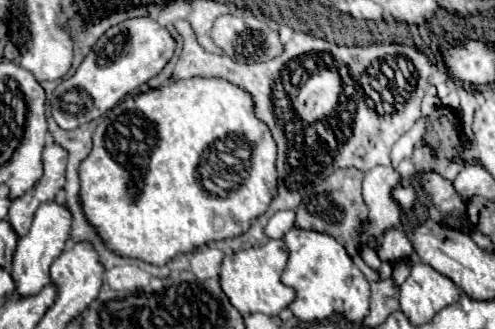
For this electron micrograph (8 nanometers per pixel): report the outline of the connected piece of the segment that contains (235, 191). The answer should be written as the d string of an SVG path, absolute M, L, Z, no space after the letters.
M192 77L186 81L172 81L158 89L150 89L142 95L130 95L124 101L120 101L112 111L108 111L94 131L94 147L86 161L82 161L78 173L82 211L86 213L86 221L90 221L90 225L96 229L98 237L102 237L104 245L120 257L136 257L152 265L166 265L178 253L190 253L192 249L210 241L220 241L246 233L250 223L268 209L272 197L276 195L276 143L268 127L254 117L254 101L248 91L224 79Z

